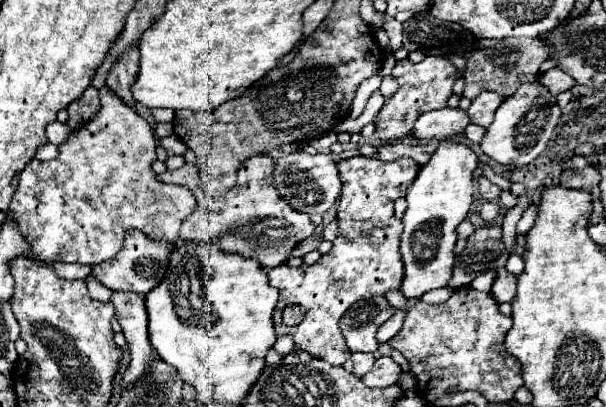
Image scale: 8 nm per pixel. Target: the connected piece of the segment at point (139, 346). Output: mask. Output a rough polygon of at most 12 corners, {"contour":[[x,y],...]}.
{"contour":[[115,291],[111,303],[131,349],[125,389],[147,373],[153,347],[143,295]]}

